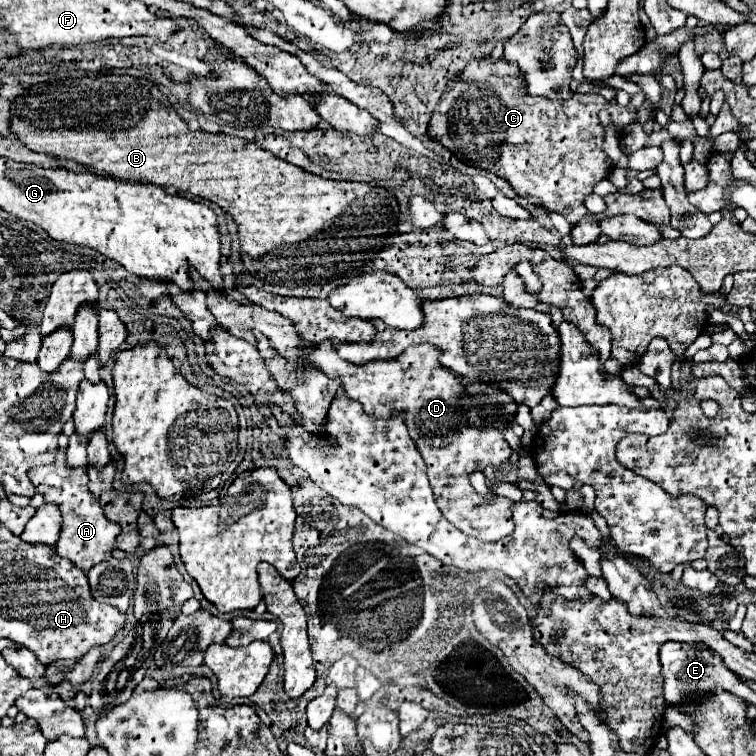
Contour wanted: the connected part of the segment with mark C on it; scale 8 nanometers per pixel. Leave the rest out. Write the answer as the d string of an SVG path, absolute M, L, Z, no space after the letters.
M490 57L472 59L464 71L448 81L448 89L444 91L438 107L432 111L428 121L428 139L442 143L448 151L452 151L462 163L478 169L492 171L494 175L506 179L512 189L526 197L532 205L542 207L546 211L556 211L566 217L570 225L578 225L580 219L588 213L584 207L584 197L592 193L592 187L606 179L612 171L612 161L604 153L604 129L598 119L598 111L606 109L612 117L612 123L618 133L632 123L644 125L652 115L652 105L646 101L638 109L620 107L608 103L602 95L572 95L568 101L552 101L546 97L530 97L528 89L524 89L524 77L520 77L520 67L512 65L504 59L492 61Z

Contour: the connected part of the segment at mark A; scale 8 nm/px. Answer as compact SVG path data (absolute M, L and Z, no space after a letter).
M58 453L58 457L50 465L30 469L28 477L30 477L32 485L36 487L36 493L40 493L46 503L56 505L62 513L64 527L62 527L62 537L56 543L56 553L60 553L60 557L68 557L82 571L88 571L96 563L110 559L110 553L114 549L114 541L120 533L120 525L110 523L104 517L102 507L92 499L92 495L88 491L86 467L72 469L66 465L64 453Z

